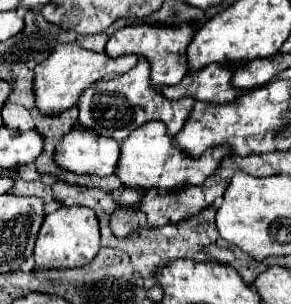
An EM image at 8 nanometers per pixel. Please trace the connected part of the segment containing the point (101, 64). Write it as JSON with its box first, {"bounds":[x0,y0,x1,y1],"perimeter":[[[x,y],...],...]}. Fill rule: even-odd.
{"bounds":[35,43,137,115],"perimeter":[[[63,43],[57,45],[53,49],[53,53],[35,67],[35,99],[37,99],[37,107],[41,109],[41,113],[45,115],[57,115],[73,105],[77,105],[79,95],[93,85],[95,81],[103,79],[105,75],[121,75],[125,71],[129,71],[131,67],[135,67],[137,57],[135,55],[123,55],[121,59],[109,59],[109,55],[105,53],[95,53],[95,51],[87,51],[79,45],[73,43]]]}

